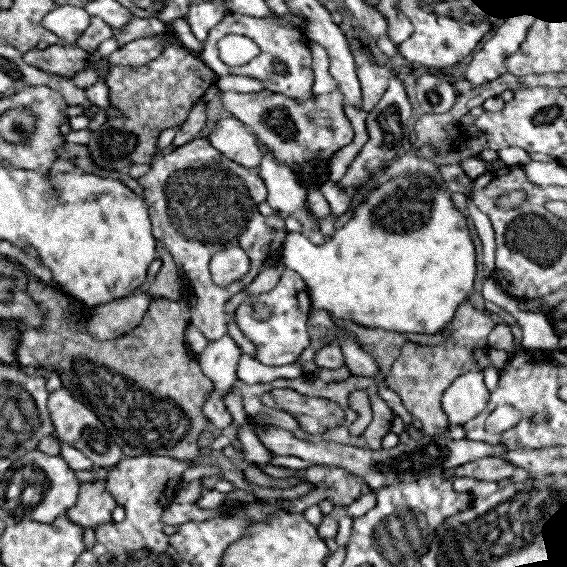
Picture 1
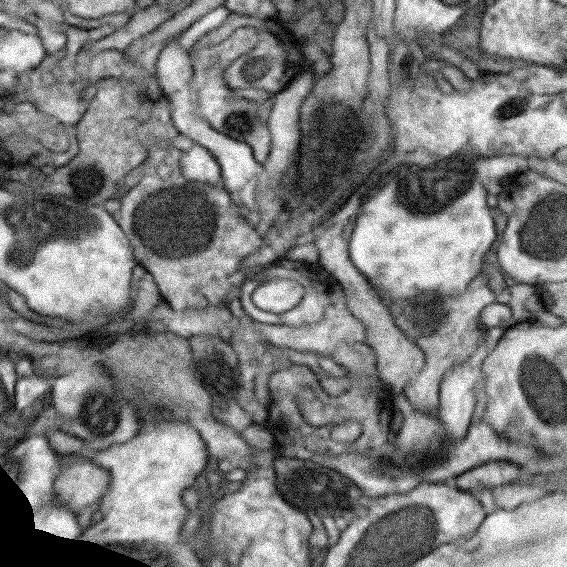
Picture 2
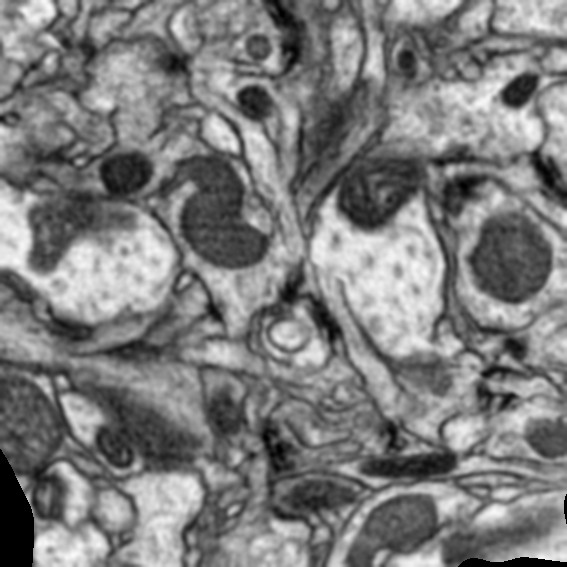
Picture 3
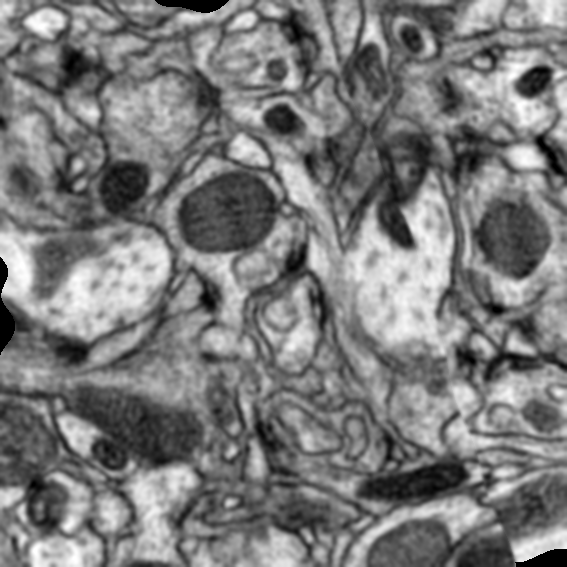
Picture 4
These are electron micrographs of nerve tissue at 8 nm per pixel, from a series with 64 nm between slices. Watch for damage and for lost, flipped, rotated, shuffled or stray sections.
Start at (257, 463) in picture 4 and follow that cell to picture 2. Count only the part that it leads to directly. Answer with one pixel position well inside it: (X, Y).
(266, 543)

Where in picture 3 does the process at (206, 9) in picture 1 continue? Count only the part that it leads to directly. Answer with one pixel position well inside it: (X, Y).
(188, 38)

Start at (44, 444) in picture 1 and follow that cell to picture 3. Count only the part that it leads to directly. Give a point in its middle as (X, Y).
(90, 469)

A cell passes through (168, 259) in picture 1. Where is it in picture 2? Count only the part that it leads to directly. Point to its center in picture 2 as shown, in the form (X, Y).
(148, 296)

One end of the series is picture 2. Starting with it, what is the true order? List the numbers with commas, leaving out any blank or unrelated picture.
2, 3, 4, 1

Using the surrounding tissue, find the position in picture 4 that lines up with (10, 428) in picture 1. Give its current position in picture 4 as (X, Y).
(24, 450)

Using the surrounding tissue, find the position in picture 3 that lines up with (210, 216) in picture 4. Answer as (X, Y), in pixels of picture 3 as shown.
(214, 225)

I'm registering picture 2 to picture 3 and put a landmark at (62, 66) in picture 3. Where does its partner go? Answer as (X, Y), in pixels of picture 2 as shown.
(20, 81)

